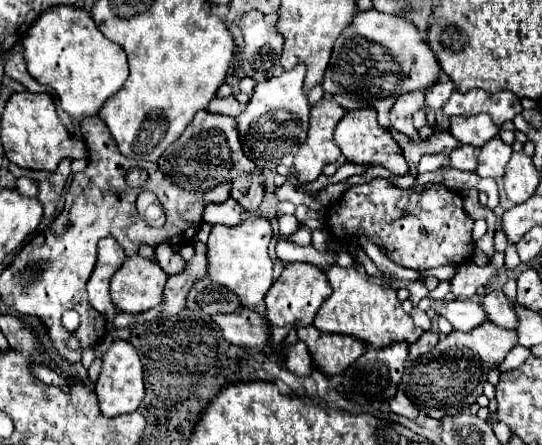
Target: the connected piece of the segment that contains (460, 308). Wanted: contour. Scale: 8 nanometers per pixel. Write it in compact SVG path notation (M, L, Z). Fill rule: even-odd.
M423 298L419 302L419 308L423 312L435 310L439 316L447 318L453 324L453 330L469 332L471 328L487 322L487 316L483 312L483 306L479 302L461 302L461 300L433 300Z

